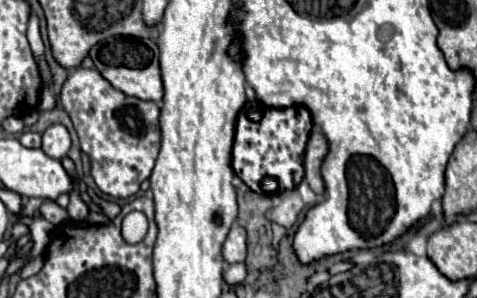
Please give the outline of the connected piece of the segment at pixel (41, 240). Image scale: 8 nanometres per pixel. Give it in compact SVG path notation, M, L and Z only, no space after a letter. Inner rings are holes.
M21 218L21 222L25 222L29 226L29 232L33 238L33 250L29 253L29 260L33 260L45 252L53 224L47 222L45 218Z

